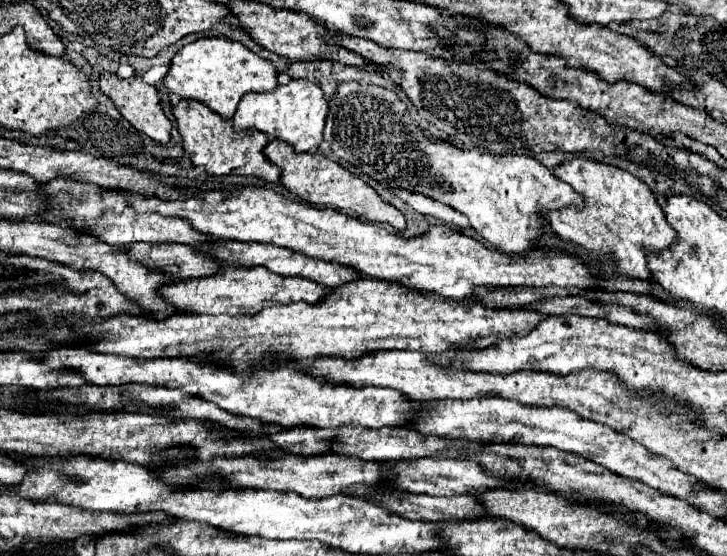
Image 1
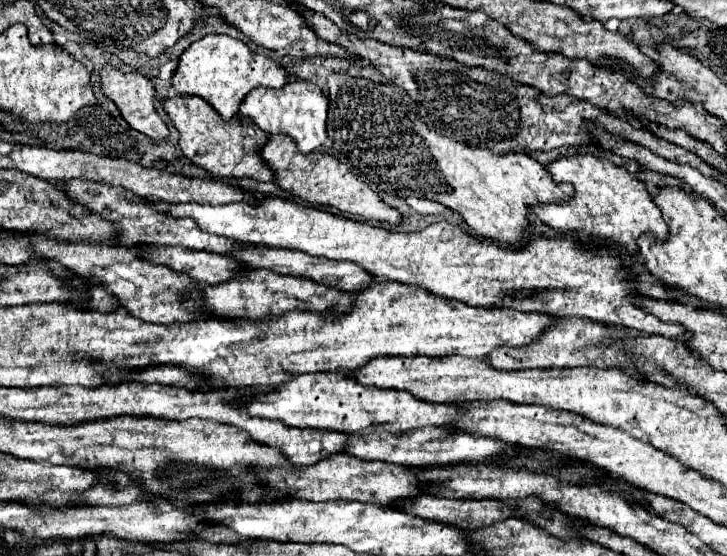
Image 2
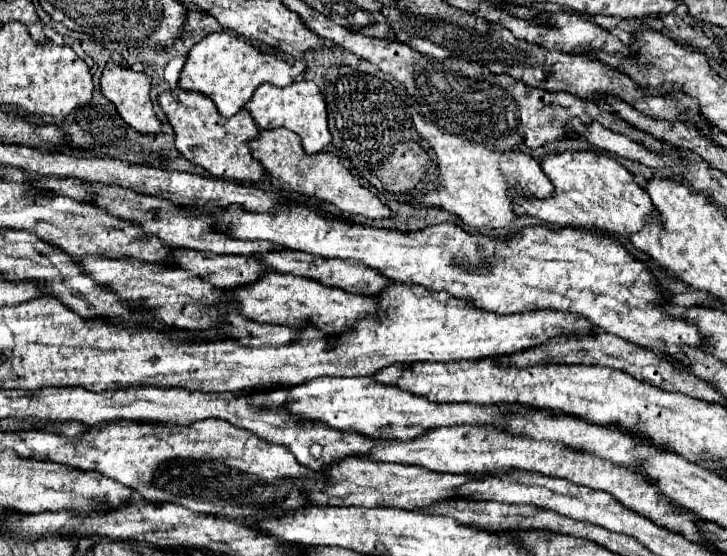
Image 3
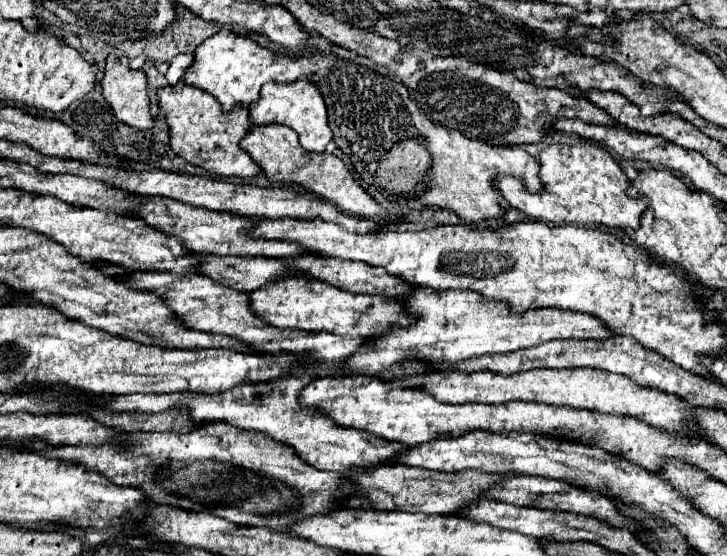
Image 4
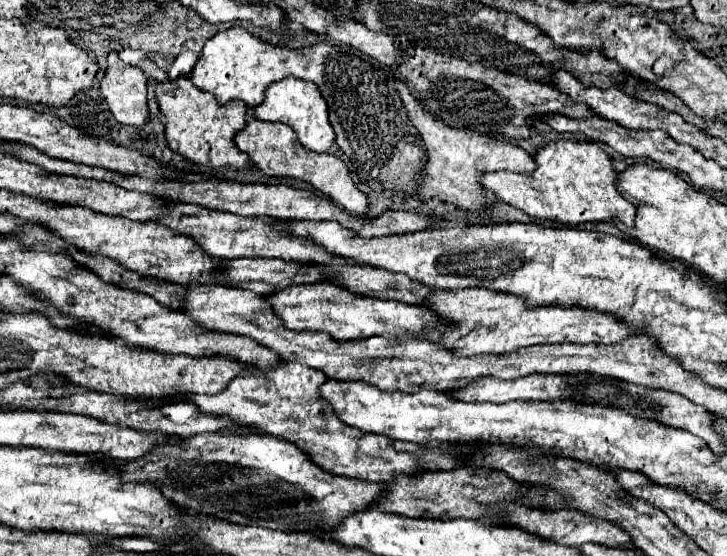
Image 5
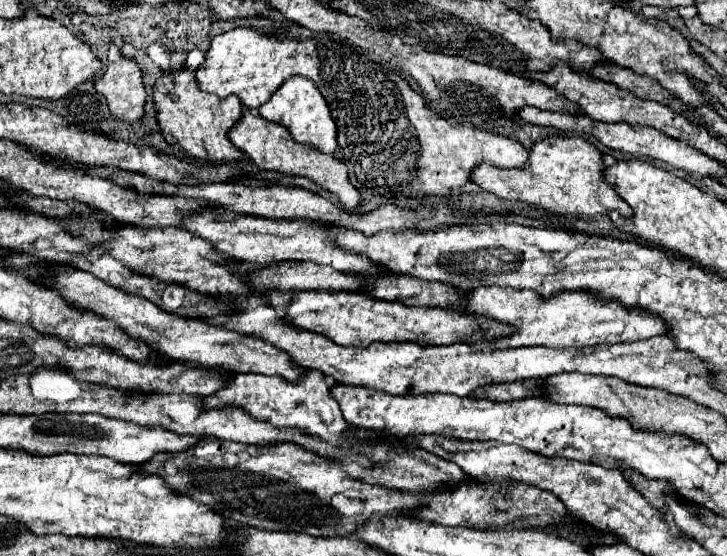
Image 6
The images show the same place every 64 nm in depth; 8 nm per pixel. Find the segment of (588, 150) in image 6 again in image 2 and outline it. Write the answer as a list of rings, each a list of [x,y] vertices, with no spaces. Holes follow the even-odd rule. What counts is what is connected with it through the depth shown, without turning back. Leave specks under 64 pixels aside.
[[[576,154],[576,156],[562,156],[546,166],[552,174],[554,182],[568,182],[574,186],[574,196],[570,202],[558,204],[540,204],[532,208],[532,214],[538,216],[544,224],[554,228],[560,234],[586,234],[594,240],[614,240],[630,254],[636,254],[636,238],[642,232],[652,232],[658,240],[668,238],[666,222],[660,216],[660,210],[652,202],[650,194],[646,192],[644,184],[632,174],[616,166],[608,160],[600,160],[592,154]]]

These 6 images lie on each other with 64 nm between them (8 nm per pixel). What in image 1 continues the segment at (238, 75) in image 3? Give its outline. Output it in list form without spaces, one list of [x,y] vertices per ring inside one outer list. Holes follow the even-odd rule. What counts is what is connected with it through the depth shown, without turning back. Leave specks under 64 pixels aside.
[[[206,36],[178,50],[178,54],[172,58],[172,68],[164,78],[164,86],[168,88],[168,92],[174,92],[182,98],[196,98],[204,102],[222,118],[230,120],[244,94],[266,92],[278,86],[278,70],[270,60],[260,58],[242,42]]]

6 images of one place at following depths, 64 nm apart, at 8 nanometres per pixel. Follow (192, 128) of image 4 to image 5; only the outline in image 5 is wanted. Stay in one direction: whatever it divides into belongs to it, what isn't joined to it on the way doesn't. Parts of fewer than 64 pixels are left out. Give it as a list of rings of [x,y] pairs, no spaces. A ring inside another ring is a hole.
[[[178,76],[176,80],[166,80],[156,86],[156,102],[164,116],[168,146],[182,154],[186,160],[210,168],[250,168],[248,154],[240,152],[234,144],[234,134],[244,128],[248,108],[240,100],[230,100],[226,106],[218,104],[208,92],[198,90],[190,76]]]

